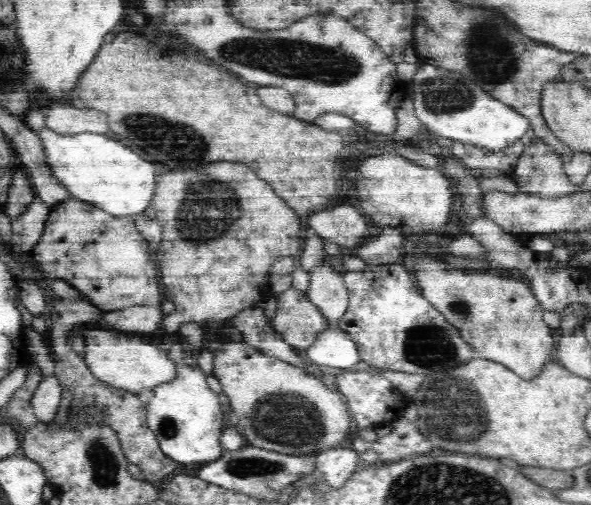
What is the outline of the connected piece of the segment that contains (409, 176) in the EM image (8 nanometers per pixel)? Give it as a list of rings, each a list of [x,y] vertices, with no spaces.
[[[387,148],[380,154],[369,154],[367,158],[360,160],[357,169],[352,171],[351,176],[355,180],[355,186],[351,188],[353,194],[359,197],[365,214],[371,217],[378,229],[391,227],[403,235],[422,235],[427,232],[443,231],[451,211],[452,193],[449,180],[441,168],[423,166],[410,158],[395,153],[392,148]]]

